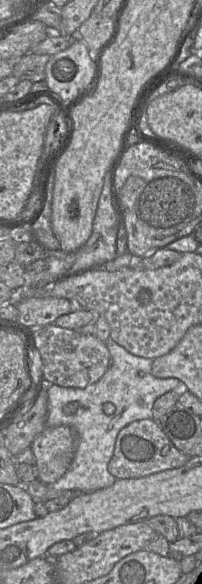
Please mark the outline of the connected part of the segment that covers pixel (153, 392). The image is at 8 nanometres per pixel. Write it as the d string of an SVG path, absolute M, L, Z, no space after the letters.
M111 340L105 342L111 362L105 374L85 388L48 386L47 427L68 426L76 434L74 459L67 472L51 484L56 491L92 492L112 486L115 478L108 470L114 454L116 438L125 426L151 419L157 398L172 390L185 388L176 378L157 378L152 375L153 359L135 356Z

